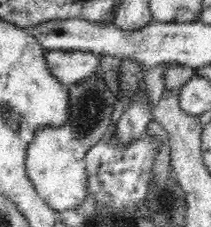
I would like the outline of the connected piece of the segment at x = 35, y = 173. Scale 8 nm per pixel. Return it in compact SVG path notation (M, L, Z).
M96 74L67 86L70 118L62 126L40 127L28 142L25 167L28 178L44 202L55 211L75 209L86 200L87 170L85 154L105 137L119 111L118 96L108 86L104 76Z

